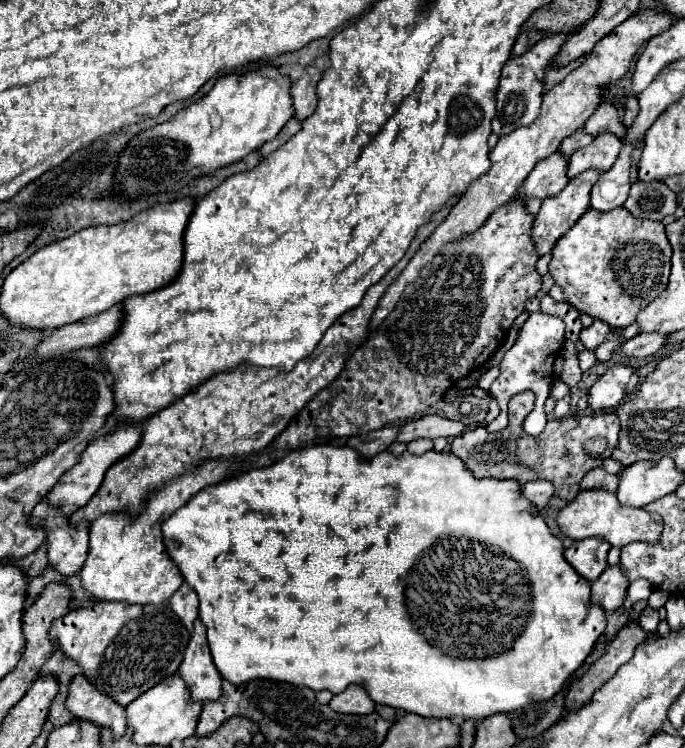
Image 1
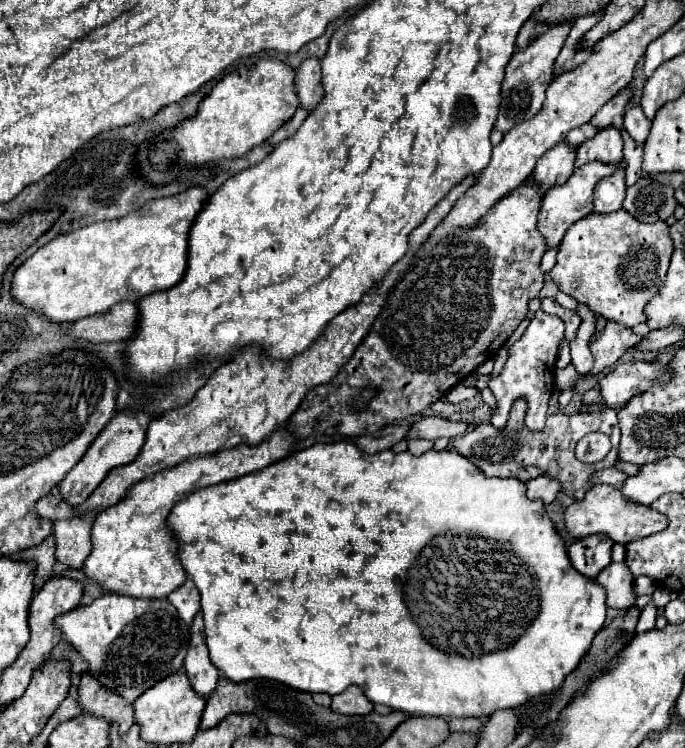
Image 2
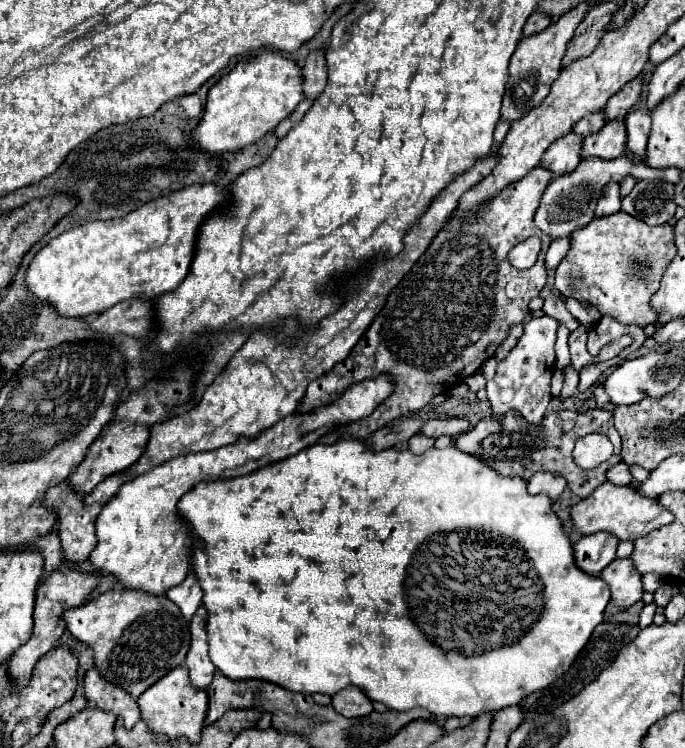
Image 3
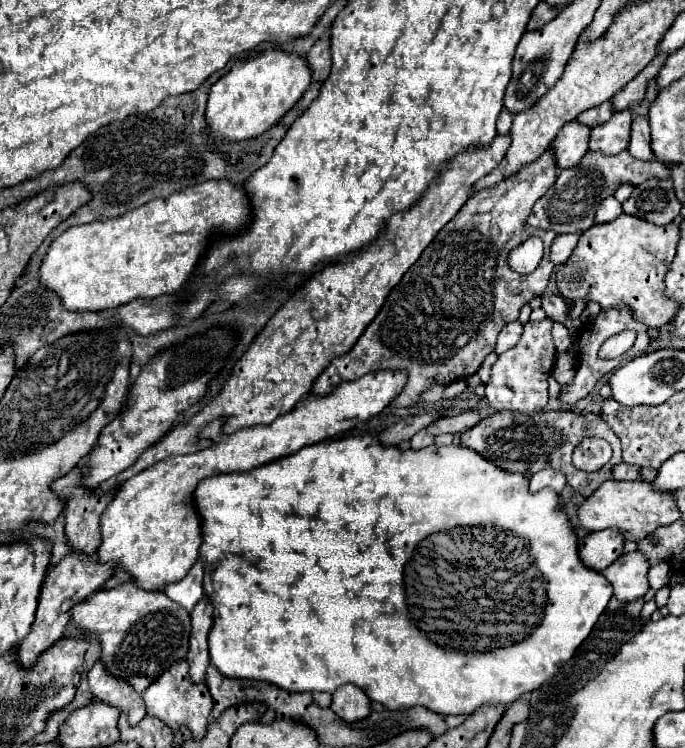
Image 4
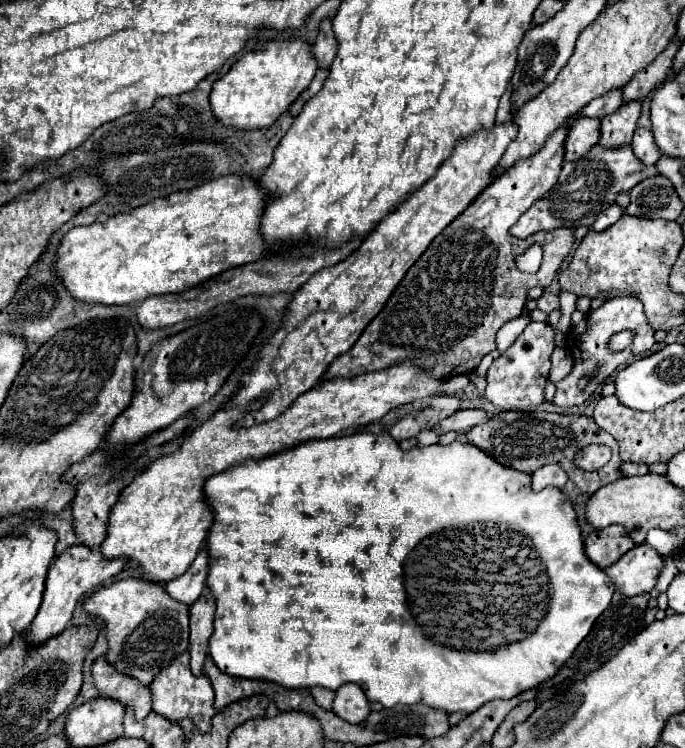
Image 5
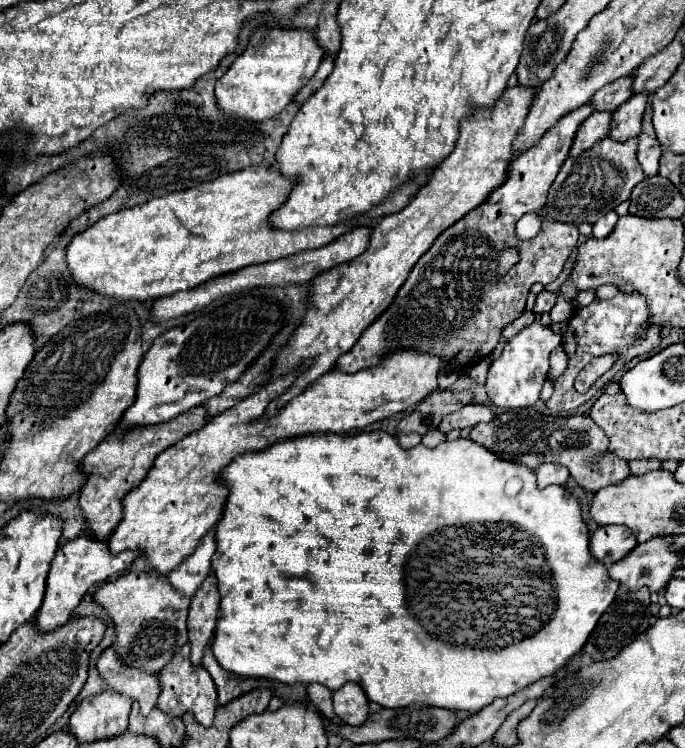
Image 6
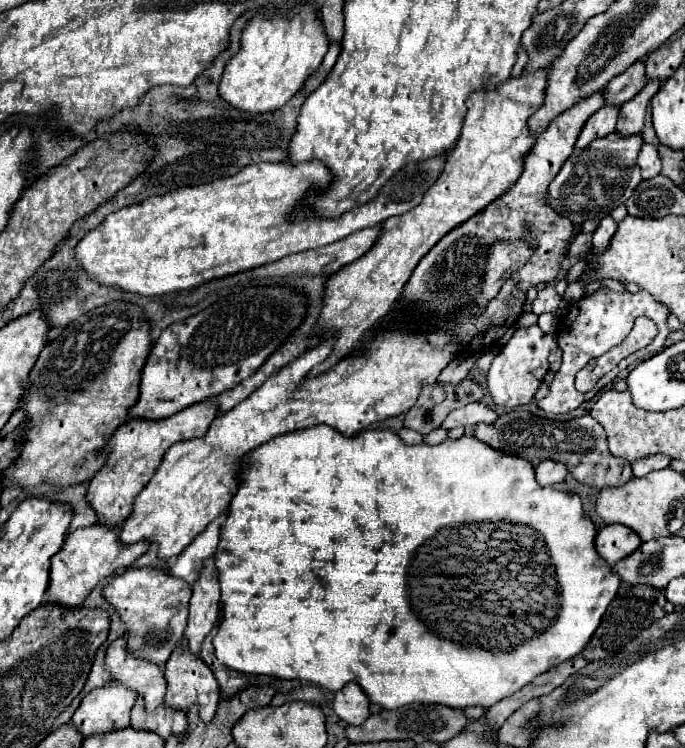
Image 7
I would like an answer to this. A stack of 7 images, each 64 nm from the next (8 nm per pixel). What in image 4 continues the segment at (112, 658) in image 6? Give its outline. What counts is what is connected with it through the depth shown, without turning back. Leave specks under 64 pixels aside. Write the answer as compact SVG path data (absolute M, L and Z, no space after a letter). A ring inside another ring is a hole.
M98 662L92 666L88 674L88 682L90 682L90 690L94 692L94 698L112 704L122 712L128 712L130 724L138 724L146 716L142 694L128 688L128 684L116 680L114 676L110 676L104 670L104 666L100 666Z

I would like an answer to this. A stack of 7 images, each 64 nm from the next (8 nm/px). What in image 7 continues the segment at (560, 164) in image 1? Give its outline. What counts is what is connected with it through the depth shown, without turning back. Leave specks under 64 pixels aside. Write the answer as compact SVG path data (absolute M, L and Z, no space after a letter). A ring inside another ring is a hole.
M602 106L598 112L594 112L594 114L586 120L586 124L584 124L584 128L582 128L580 136L578 136L576 148L582 150L582 148L586 148L592 140L602 138L602 136L608 136L610 132L614 132L614 130L616 130L618 114L620 114L620 106Z

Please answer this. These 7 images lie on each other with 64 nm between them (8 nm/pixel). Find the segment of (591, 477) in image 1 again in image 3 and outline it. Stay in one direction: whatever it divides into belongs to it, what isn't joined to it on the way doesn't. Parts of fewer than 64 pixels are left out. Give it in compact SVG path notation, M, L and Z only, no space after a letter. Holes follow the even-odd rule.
M618 462L616 466L612 466L608 470L608 480L614 482L614 484L630 484L630 482L634 482L634 478L630 474L630 468L624 462Z

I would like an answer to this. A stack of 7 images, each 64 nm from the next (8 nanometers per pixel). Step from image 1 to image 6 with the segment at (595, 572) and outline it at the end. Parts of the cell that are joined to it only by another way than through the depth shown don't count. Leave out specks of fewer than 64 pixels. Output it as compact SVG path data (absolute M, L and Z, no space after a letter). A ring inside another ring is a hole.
M602 526L590 538L592 554L610 568L616 560L624 558L632 548L636 548L636 536L624 526Z

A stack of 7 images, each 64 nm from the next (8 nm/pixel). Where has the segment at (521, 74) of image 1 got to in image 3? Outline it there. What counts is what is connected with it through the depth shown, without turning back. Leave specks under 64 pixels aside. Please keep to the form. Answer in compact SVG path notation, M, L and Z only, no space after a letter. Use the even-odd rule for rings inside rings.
M580 4L580 8L574 8L572 12L558 16L546 30L526 36L518 42L516 52L510 58L510 80L506 84L506 94L504 94L504 104L502 104L504 120L514 122L514 120L522 118L548 96L548 92L550 92L548 84L552 86L552 82L560 74L562 58L566 54L568 42L574 38L574 30L586 18L586 14L588 14L588 4Z

